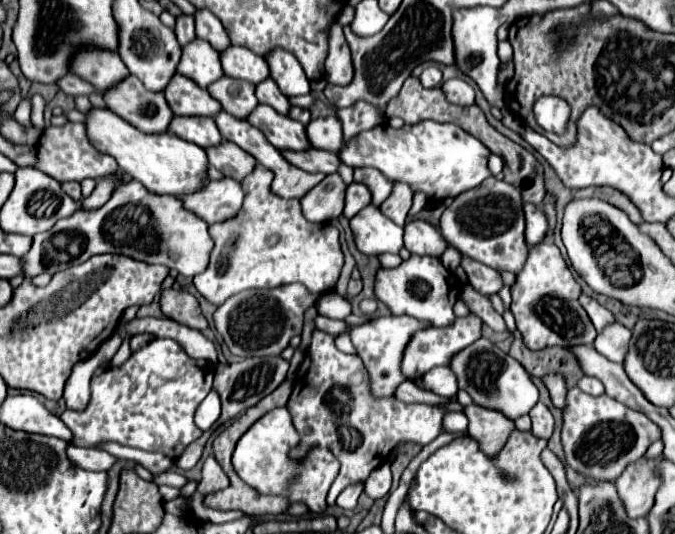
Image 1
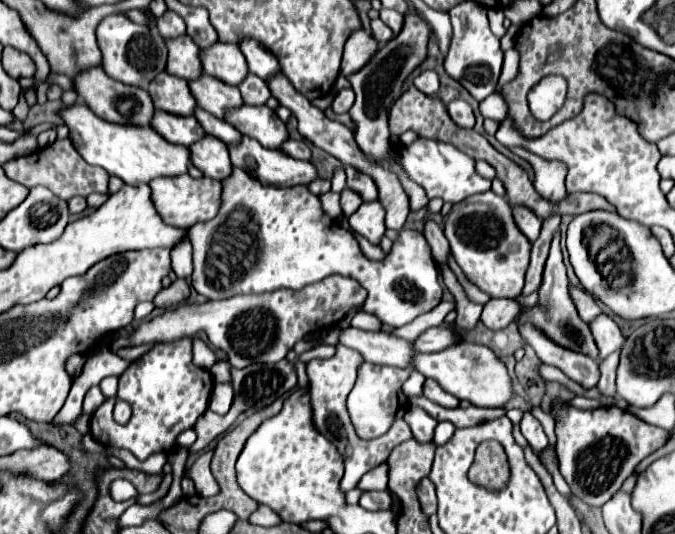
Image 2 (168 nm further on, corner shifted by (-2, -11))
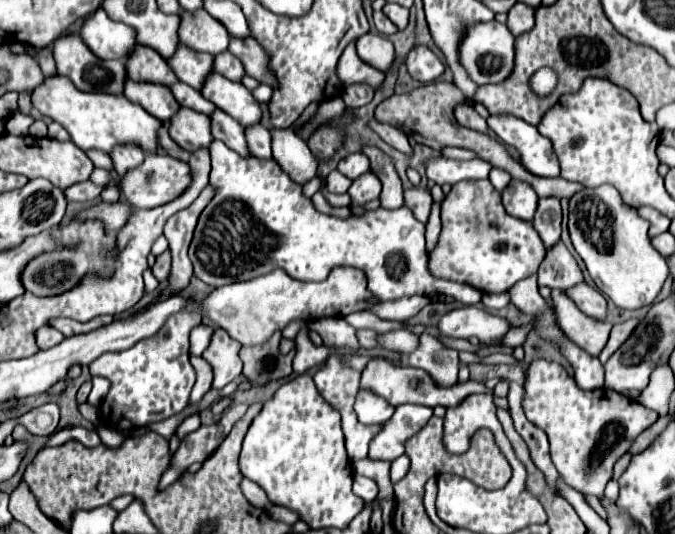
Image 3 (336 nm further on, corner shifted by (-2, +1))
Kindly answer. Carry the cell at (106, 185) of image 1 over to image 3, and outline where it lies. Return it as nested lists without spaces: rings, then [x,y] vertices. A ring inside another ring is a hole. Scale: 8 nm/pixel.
[[[89,150],[87,156],[93,160],[93,164],[95,164],[97,168],[103,168],[103,170],[113,172],[113,164],[111,164],[111,156],[109,156],[109,154],[99,152],[99,150]]]

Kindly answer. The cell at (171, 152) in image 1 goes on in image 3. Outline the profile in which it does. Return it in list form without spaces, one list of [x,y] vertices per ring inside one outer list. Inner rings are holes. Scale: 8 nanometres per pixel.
[[[53,76],[33,90],[31,102],[43,116],[49,116],[51,120],[59,122],[71,134],[71,140],[85,152],[101,150],[111,154],[113,148],[121,144],[137,146],[145,154],[159,154],[161,150],[157,138],[157,130],[163,126],[161,120],[147,114],[139,104],[129,102],[125,96],[81,92],[71,84],[69,78]]]

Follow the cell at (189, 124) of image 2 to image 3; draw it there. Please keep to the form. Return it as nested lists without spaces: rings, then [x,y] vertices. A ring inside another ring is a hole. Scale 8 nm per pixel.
[[[127,80],[125,84],[125,96],[143,106],[151,116],[159,118],[161,122],[171,120],[179,112],[179,102],[173,98],[171,90],[167,90],[161,84],[139,84],[133,80]]]

